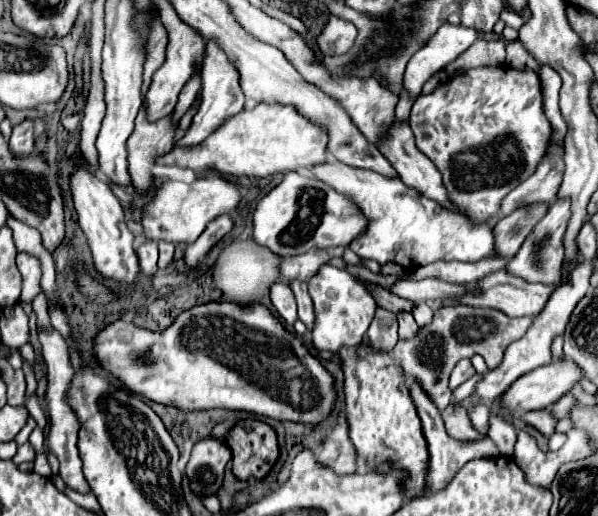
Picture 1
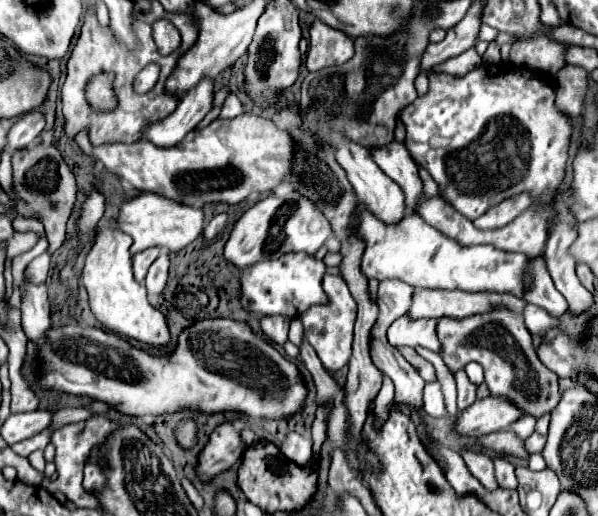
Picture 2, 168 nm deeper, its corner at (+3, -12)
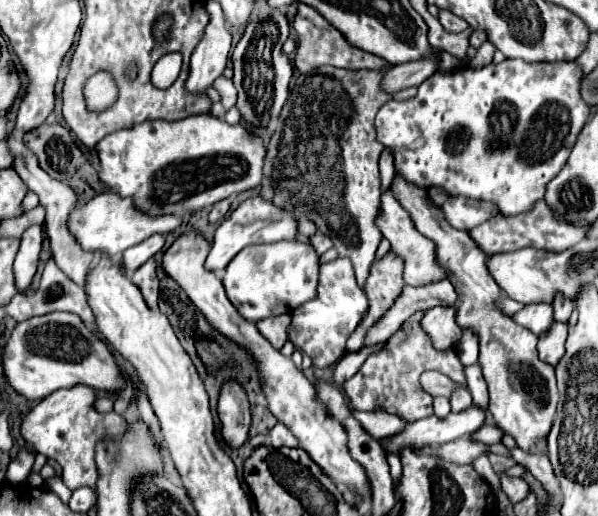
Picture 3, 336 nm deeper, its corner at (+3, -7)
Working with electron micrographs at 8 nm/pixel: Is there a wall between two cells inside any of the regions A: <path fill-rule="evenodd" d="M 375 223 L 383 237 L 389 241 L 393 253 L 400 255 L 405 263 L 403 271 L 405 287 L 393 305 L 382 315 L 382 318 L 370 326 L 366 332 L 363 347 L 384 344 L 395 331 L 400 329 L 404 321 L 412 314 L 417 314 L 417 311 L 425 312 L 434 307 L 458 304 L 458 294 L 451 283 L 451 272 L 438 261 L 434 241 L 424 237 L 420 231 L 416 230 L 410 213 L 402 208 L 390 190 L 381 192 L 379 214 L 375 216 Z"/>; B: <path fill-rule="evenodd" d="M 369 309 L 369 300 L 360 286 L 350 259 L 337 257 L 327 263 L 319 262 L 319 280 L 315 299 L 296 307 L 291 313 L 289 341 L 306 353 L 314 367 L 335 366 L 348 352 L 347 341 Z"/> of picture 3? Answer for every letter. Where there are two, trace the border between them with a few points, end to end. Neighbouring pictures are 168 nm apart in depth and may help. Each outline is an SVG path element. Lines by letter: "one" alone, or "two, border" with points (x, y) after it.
A: two, border (450, 280), (442, 279), (416, 285), (405, 285)
B: one

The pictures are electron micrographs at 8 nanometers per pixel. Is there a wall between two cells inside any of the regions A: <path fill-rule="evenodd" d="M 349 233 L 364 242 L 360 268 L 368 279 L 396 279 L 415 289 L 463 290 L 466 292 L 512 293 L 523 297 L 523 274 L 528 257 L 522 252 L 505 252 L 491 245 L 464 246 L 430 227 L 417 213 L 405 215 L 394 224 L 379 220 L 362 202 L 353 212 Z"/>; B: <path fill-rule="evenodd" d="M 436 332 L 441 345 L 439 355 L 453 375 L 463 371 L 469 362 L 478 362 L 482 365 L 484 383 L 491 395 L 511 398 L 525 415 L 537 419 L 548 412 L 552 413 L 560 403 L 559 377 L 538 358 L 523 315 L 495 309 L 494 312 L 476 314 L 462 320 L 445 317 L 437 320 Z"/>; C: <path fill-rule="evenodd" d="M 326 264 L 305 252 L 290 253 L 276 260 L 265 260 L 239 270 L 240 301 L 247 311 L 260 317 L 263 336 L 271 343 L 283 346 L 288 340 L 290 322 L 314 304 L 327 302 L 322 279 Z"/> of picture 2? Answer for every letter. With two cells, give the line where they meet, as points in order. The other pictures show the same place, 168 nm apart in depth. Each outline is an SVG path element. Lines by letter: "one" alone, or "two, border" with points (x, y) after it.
A: one
B: one
C: two, border (260, 317), (263, 314), (282, 314), (293, 318)

